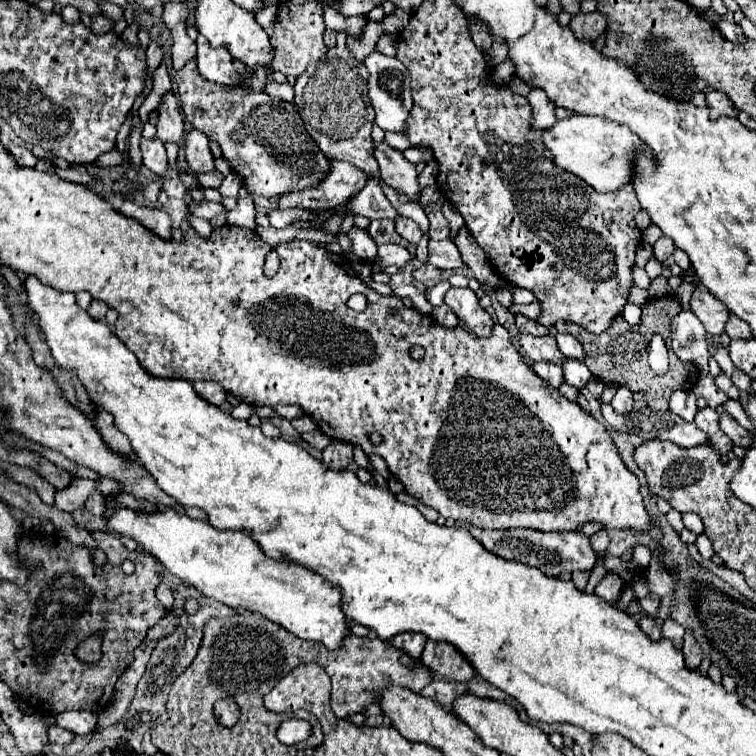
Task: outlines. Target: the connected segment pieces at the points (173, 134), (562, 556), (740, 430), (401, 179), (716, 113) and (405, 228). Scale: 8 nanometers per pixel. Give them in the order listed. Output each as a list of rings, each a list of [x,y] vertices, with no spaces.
[[[169,92],[163,100],[163,104],[159,106],[159,124],[157,124],[157,138],[161,142],[175,142],[175,144],[183,144],[183,116],[179,110],[179,102],[177,98]]]
[[[461,524],[475,536],[485,550],[501,556],[505,560],[517,560],[521,564],[539,568],[545,576],[559,576],[561,572],[591,570],[595,566],[595,552],[591,550],[589,538],[581,532],[539,532],[529,528],[509,528],[509,530],[481,530],[471,524]]]
[[[727,412],[721,414],[719,426],[721,426],[721,430],[733,440],[735,446],[743,446],[743,448],[749,448],[749,446],[751,446],[753,436],[751,436],[743,426],[739,426],[739,424],[733,420],[733,416],[729,416]]]
[[[387,142],[375,144],[375,158],[379,162],[379,172],[383,182],[395,190],[405,192],[411,198],[411,202],[415,202],[419,190],[415,164],[411,164],[401,150],[391,148]]]
[[[705,90],[705,94],[707,94],[707,106],[711,110],[711,120],[717,120],[721,116],[727,116],[727,118],[739,116],[739,110],[733,106],[727,94],[721,94],[719,90]]]
[[[397,216],[395,218],[395,230],[399,236],[403,236],[405,240],[409,240],[411,244],[419,244],[419,240],[423,238],[423,232],[419,228],[419,224],[407,216]]]

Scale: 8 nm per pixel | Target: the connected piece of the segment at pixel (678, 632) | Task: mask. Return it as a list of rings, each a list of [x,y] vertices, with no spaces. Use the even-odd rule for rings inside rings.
[[[665,620],[665,622],[663,622],[663,628],[661,628],[661,634],[663,634],[663,638],[671,640],[677,650],[681,650],[683,634],[685,634],[685,628],[683,628],[681,624],[677,624],[677,622],[673,622],[673,620]]]

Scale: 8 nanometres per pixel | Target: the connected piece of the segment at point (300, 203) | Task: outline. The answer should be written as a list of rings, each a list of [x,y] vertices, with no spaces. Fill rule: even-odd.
[[[333,160],[329,172],[317,186],[279,196],[277,208],[279,210],[335,208],[341,202],[355,196],[365,186],[365,182],[367,182],[367,174],[363,170],[357,170],[357,166],[353,166],[353,164]]]

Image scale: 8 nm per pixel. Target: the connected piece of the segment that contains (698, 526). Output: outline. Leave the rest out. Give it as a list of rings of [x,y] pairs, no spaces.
[[[693,512],[683,514],[683,524],[685,524],[685,528],[689,528],[689,530],[695,532],[695,534],[701,534],[701,532],[703,532],[703,522],[701,522],[701,518],[697,518],[697,514],[693,514]]]

